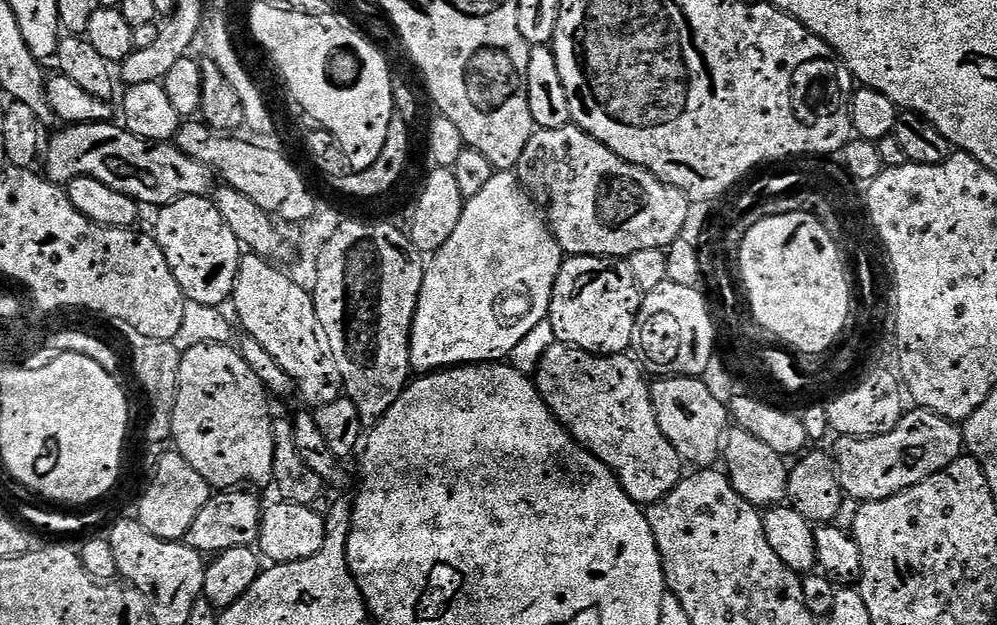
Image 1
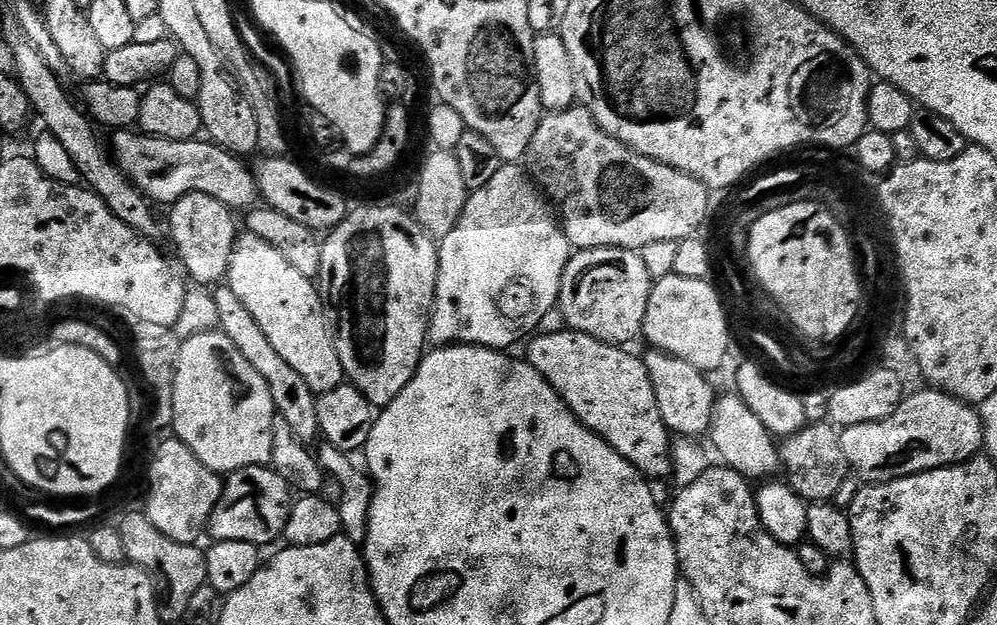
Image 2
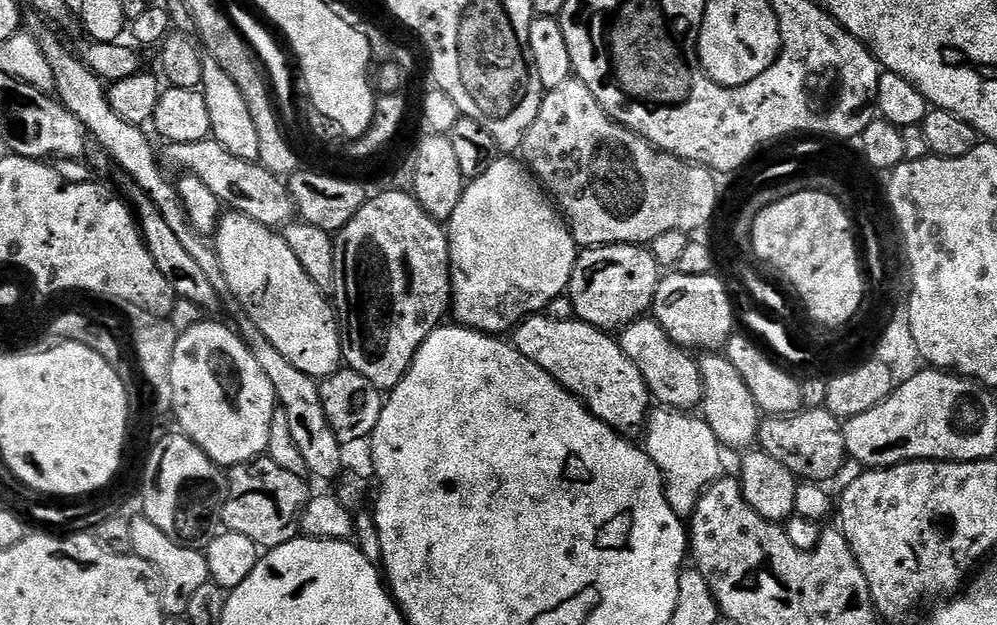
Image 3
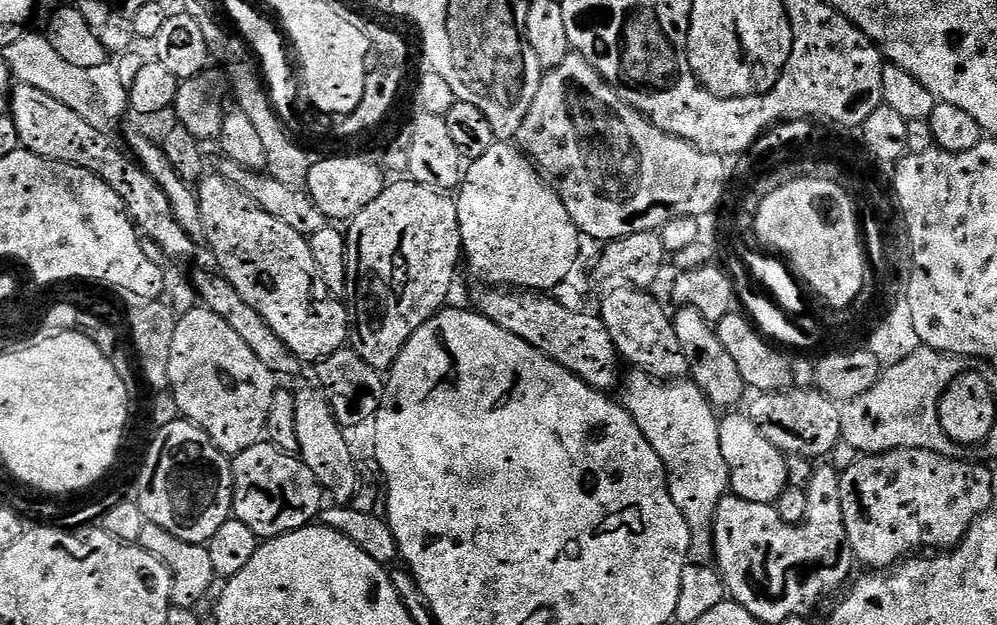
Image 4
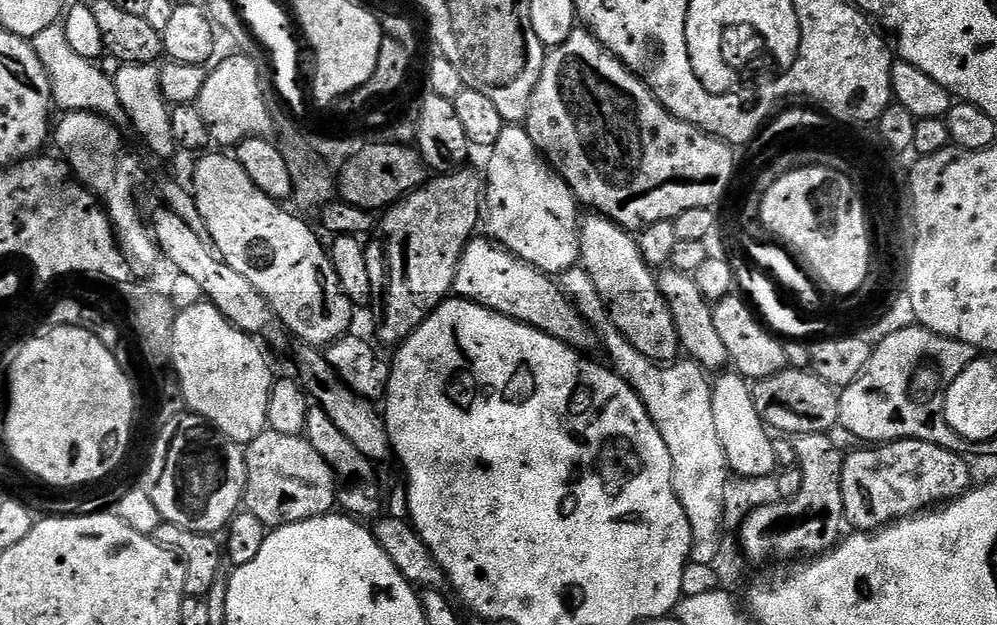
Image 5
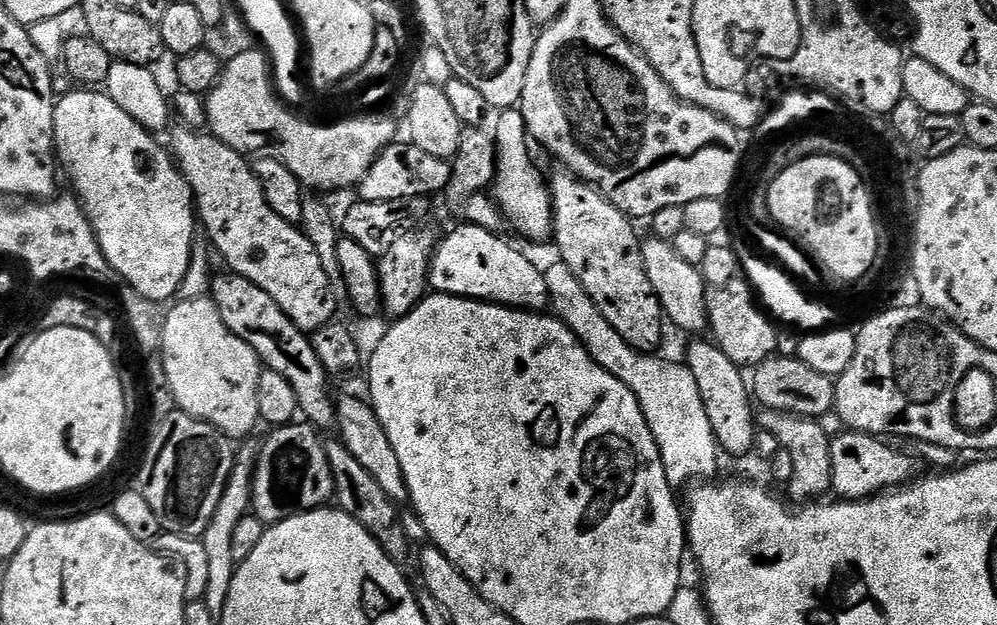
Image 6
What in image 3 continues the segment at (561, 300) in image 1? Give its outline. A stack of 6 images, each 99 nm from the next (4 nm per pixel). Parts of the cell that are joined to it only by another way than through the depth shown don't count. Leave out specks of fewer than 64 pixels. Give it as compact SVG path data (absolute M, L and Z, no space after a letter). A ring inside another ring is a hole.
M604 244L600 248L585 248L577 255L566 294L574 302L576 319L612 334L641 319L651 309L661 279L660 263L647 247Z

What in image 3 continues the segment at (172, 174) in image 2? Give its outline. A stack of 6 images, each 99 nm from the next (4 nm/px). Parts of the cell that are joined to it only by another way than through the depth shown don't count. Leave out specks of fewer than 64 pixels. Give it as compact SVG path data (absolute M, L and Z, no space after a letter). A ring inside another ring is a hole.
M211 138L202 142L169 143L167 147L165 152L163 149L163 159L169 165L172 163L185 173L200 178L207 189L217 195L225 209L246 214L254 218L254 222L262 222L262 226L273 230L283 229L284 225L293 223L297 210L296 203L292 201L292 192L287 183L264 164L237 158L235 154L230 154L230 150L226 150L226 146Z

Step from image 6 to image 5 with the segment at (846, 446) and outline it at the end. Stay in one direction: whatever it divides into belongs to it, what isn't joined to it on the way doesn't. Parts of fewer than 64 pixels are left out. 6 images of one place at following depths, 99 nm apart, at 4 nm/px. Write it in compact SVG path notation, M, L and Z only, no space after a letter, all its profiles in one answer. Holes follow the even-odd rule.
M894 440L891 444L860 446L857 452L848 452L842 466L842 502L844 518L853 529L874 532L897 520L907 520L933 506L959 500L973 487L969 461L959 452L951 452L934 442L921 440Z

